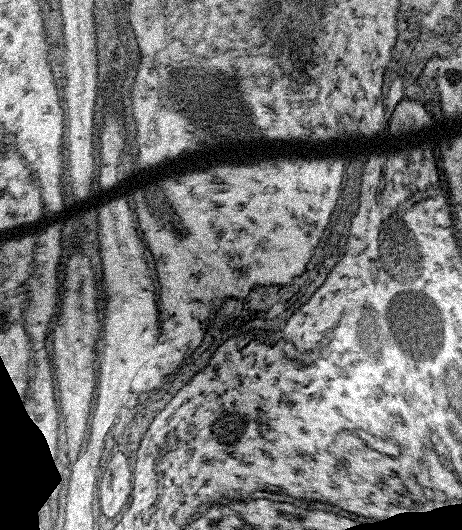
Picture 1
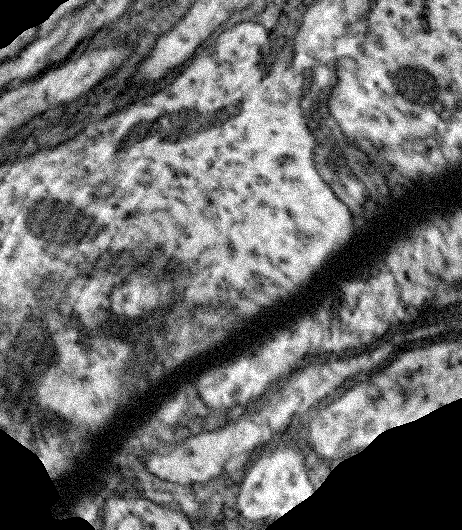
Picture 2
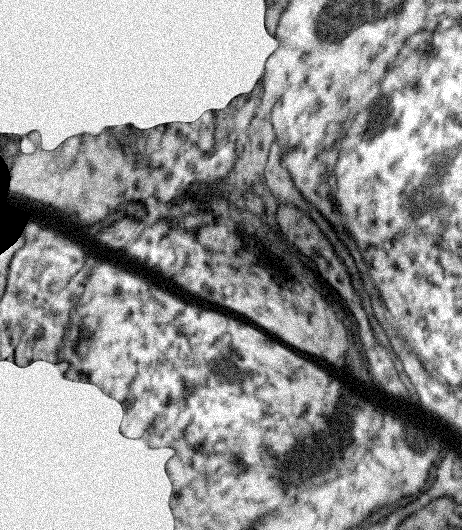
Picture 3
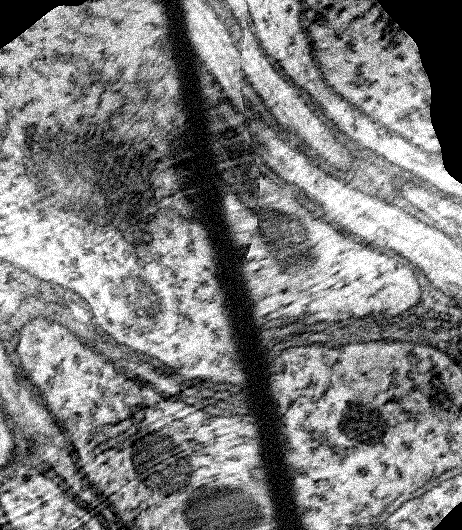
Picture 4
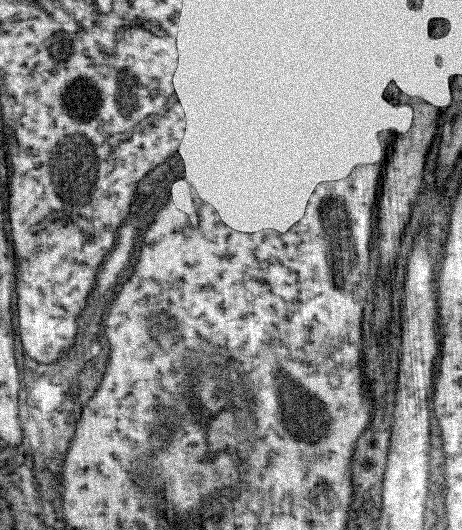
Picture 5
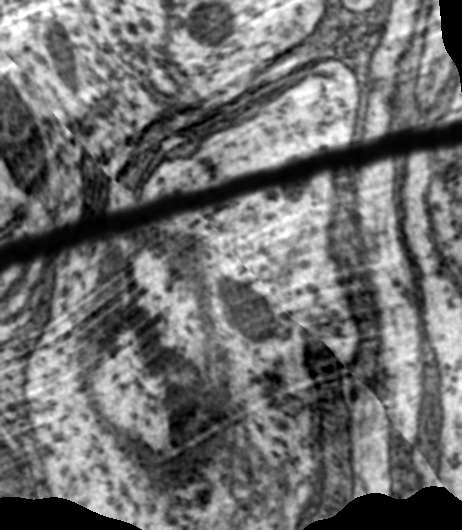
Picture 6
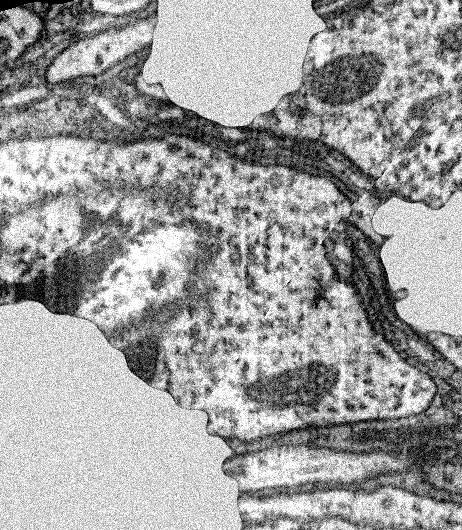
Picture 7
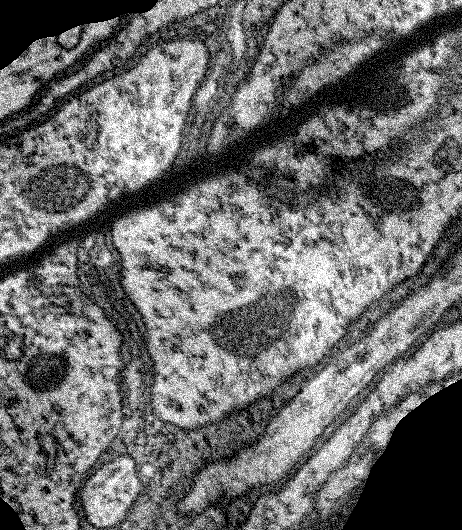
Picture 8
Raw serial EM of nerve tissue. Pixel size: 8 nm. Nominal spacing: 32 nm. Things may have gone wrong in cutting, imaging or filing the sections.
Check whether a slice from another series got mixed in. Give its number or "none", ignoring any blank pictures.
3

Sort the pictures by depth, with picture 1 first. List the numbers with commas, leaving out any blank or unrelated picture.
1, 4, 5, 2, 6, 7, 8

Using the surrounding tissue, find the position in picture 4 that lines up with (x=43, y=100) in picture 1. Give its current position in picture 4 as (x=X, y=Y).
(x=262, y=14)

